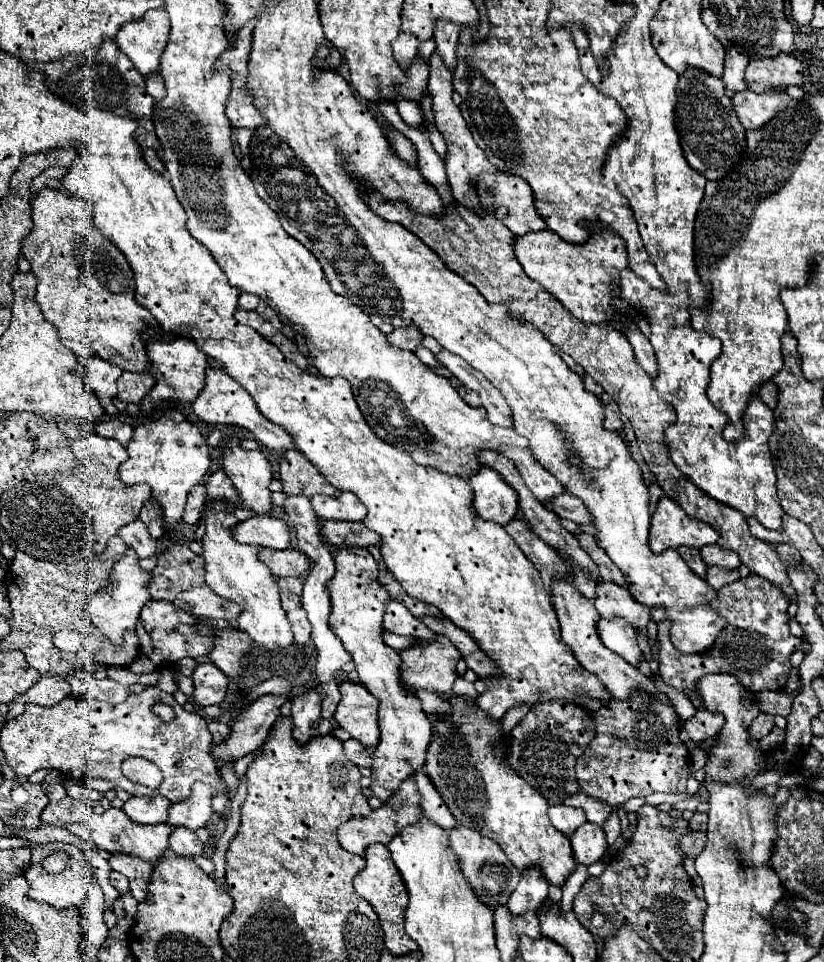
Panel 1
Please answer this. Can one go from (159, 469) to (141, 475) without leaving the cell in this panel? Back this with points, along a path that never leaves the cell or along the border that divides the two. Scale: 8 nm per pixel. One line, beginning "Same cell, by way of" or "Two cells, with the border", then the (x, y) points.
Same cell, by way of (151, 475)

